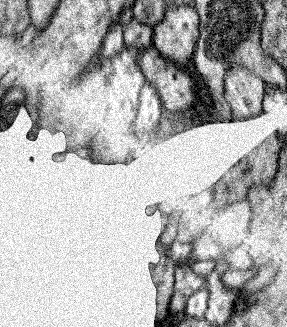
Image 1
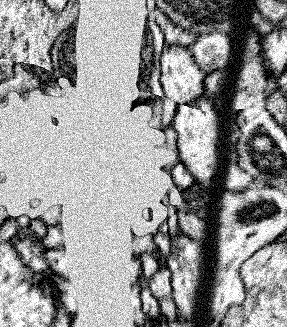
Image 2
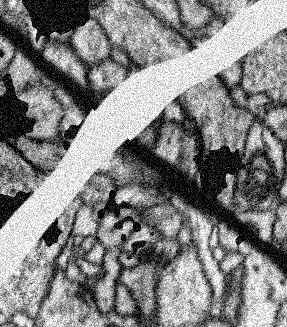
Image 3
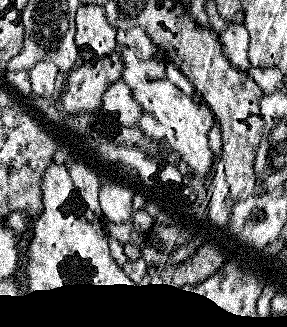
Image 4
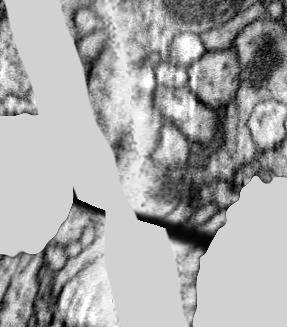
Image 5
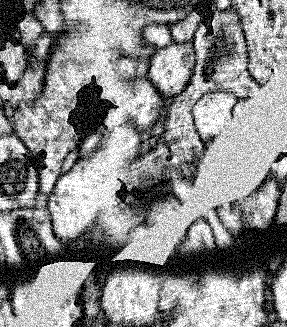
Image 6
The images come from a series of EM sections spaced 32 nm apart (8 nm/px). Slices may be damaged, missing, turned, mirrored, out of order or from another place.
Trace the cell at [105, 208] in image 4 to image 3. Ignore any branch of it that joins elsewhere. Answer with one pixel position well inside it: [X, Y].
[94, 270]

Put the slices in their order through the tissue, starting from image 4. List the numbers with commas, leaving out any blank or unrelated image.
4, 2, 1, 3, 5, 6

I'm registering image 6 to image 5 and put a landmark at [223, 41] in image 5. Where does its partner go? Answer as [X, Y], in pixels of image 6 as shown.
[184, 35]

